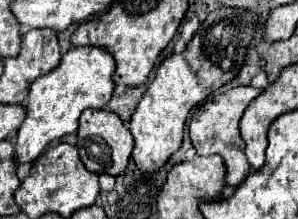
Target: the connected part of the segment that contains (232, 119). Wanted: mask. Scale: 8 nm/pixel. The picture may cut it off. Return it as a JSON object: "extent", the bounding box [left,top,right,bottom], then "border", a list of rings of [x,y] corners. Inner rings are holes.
{"extent":[189,86,261,186],"border":[[[237,86],[237,88],[231,88],[227,92],[213,94],[207,100],[199,102],[191,114],[191,124],[189,124],[191,142],[197,150],[197,154],[219,154],[225,160],[227,186],[239,186],[249,174],[249,162],[247,162],[245,152],[243,152],[245,142],[239,134],[239,120],[241,120],[241,114],[245,112],[245,108],[249,106],[249,102],[253,98],[257,98],[259,94],[261,94],[259,88]]]}

